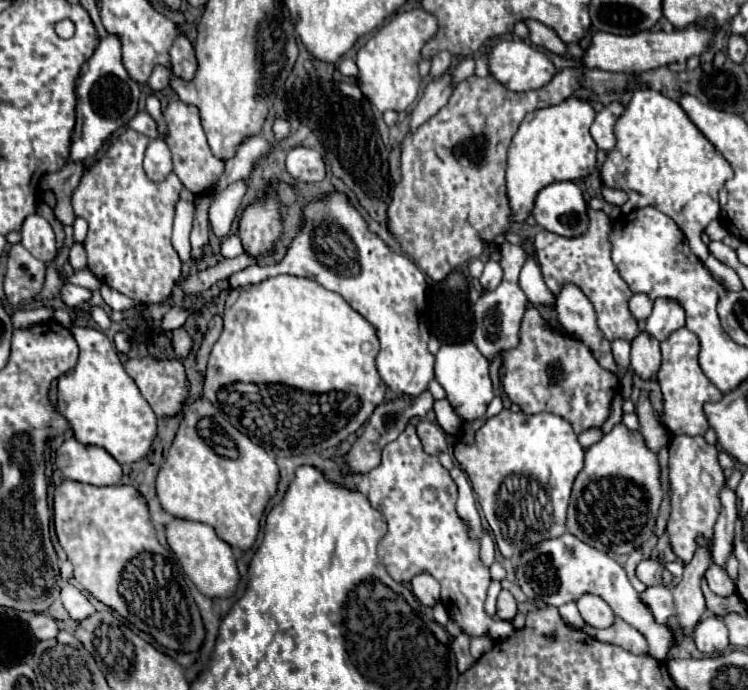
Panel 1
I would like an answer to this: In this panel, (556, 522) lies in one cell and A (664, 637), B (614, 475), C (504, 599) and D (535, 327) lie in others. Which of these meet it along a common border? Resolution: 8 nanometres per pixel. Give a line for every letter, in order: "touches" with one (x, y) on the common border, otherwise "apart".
A: touches (540, 542)
B: touches (571, 490)
C: apart
D: touches (556, 415)

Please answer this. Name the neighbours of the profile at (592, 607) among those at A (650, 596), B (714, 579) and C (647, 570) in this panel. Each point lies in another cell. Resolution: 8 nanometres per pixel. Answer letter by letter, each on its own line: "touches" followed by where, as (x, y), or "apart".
A: apart
B: apart
C: apart

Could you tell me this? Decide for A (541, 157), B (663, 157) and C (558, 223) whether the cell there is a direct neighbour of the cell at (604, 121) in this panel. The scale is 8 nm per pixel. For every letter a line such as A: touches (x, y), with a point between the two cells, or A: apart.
A: touches (590, 133)
B: touches (614, 132)
C: apart

